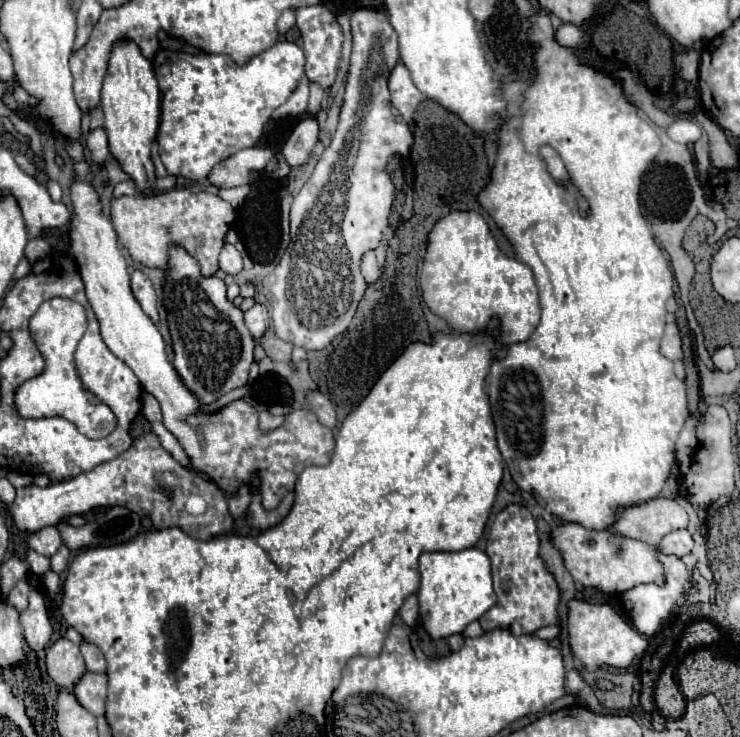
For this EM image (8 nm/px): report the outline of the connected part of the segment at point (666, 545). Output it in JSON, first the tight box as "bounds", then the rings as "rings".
{"bounds":[660,530,694,556],"rings":[[[676,530],[676,532],[670,532],[662,538],[660,542],[660,548],[668,554],[676,554],[676,556],[686,556],[690,554],[690,550],[694,548],[694,540],[690,536],[688,530]]]}

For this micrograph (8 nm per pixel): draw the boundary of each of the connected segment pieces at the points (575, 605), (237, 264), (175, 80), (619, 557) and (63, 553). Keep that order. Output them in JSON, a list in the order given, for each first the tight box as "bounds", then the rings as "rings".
[{"bounds":[570,602,648,672],"rings":[[[570,602],[570,650],[574,658],[588,670],[596,672],[600,666],[628,668],[634,658],[640,658],[648,642],[624,618],[620,618],[608,604]]]},{"bounds":[220,244,242,274],"rings":[[[224,244],[222,252],[220,252],[220,268],[228,274],[238,274],[242,270],[242,256],[240,252],[232,246],[232,244]]]},{"bounds":[154,40,304,180],"rings":[[[280,40],[272,48],[254,56],[248,64],[238,66],[226,54],[182,54],[182,52],[168,52],[160,50],[154,60],[154,74],[158,78],[160,94],[162,94],[162,120],[158,130],[158,144],[160,144],[160,158],[166,166],[168,174],[182,176],[188,180],[204,180],[208,172],[228,156],[236,154],[242,148],[254,146],[260,136],[264,124],[270,120],[270,114],[286,102],[292,92],[296,90],[300,78],[304,76],[304,52],[296,42]]]},{"bounds":[550,524,664,594],"rings":[[[558,524],[550,532],[554,548],[560,550],[566,570],[572,574],[576,584],[596,588],[606,594],[622,594],[624,590],[640,582],[664,582],[664,568],[656,558],[652,546],[622,536],[612,536],[604,530],[586,530],[578,524]]]},{"bounds":[50,545,71,574],"rings":[[[62,545],[57,553],[50,558],[50,568],[58,574],[62,573],[67,568],[70,557],[71,551]]]}]

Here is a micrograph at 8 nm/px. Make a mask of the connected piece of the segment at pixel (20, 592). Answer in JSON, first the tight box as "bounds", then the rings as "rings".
{"bounds":[6,580,30,612],"rings":[[[20,580],[20,582],[10,590],[6,602],[8,602],[10,606],[14,606],[18,612],[22,612],[22,610],[26,610],[26,604],[28,604],[28,592],[30,592],[28,582],[26,582],[26,580]]]}

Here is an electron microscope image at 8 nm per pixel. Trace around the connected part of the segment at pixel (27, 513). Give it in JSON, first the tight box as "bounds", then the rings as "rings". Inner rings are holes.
{"bounds":[6,434,234,540],"rings":[[[148,434],[142,440],[134,442],[118,458],[104,462],[94,470],[78,474],[74,478],[48,484],[46,488],[36,486],[30,474],[20,474],[10,470],[6,478],[16,488],[16,498],[8,506],[8,514],[22,532],[38,532],[38,528],[56,526],[58,522],[66,520],[72,514],[84,514],[98,506],[116,506],[116,504],[126,506],[140,516],[148,516],[158,530],[178,526],[188,536],[198,540],[212,540],[214,536],[232,530],[234,524],[234,518],[228,512],[228,504],[222,490],[214,482],[204,480],[196,472],[190,472],[184,466],[180,466],[168,452],[162,450],[154,434]],[[190,494],[200,494],[208,502],[208,508],[202,516],[190,516],[184,510],[184,502]]]}

